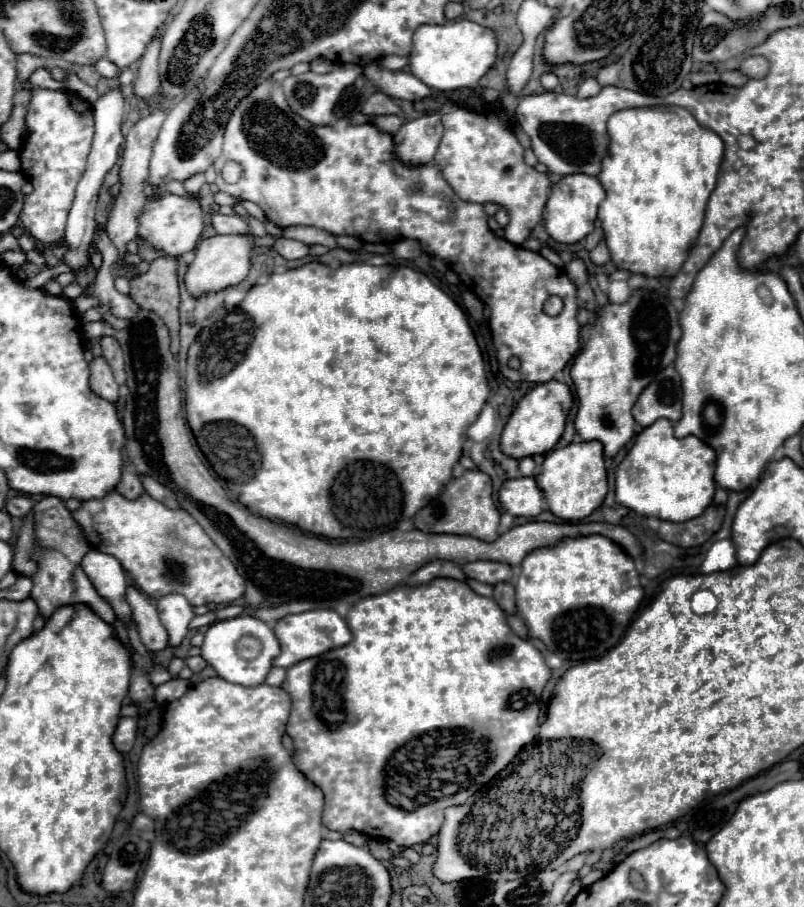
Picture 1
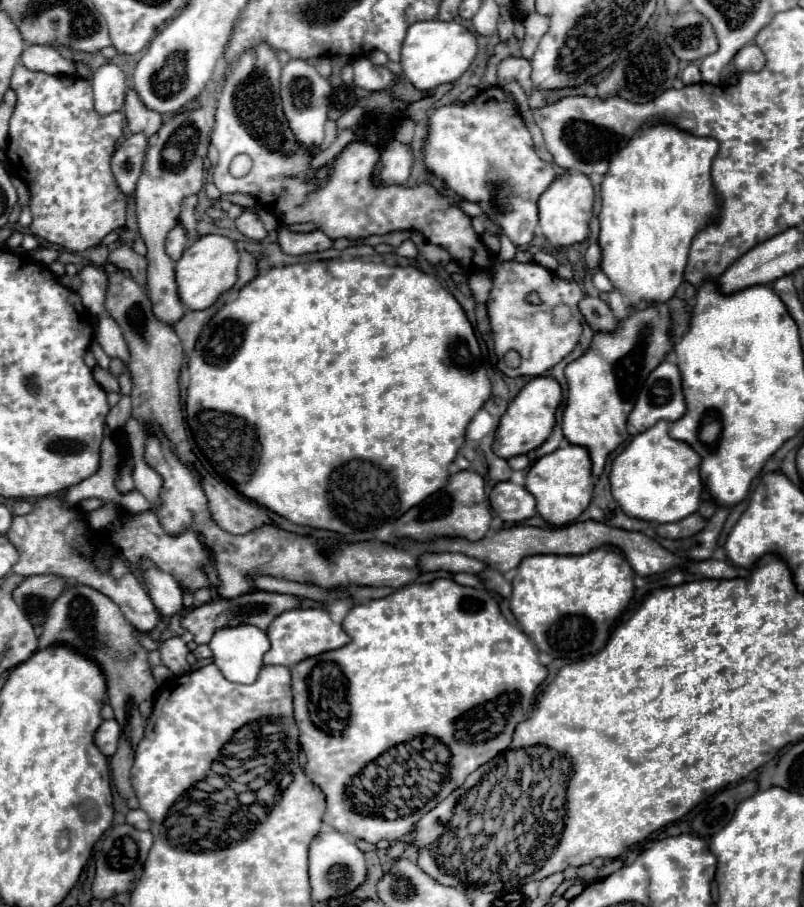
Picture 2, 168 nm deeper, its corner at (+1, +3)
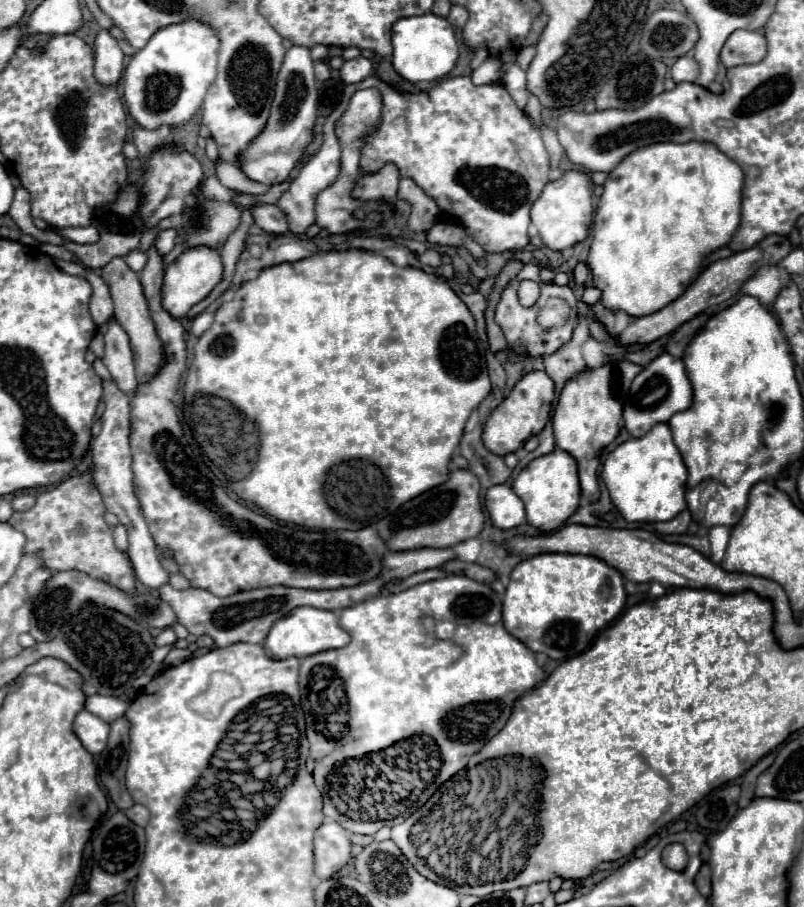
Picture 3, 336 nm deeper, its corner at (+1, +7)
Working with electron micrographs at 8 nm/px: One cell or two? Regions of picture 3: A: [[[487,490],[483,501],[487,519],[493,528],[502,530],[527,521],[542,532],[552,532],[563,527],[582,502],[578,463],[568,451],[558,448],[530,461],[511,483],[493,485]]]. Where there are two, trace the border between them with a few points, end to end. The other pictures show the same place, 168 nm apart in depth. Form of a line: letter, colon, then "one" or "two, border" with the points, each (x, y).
A: two, border (511, 483), (510, 486), (513, 492), (524, 505), (526, 520)

